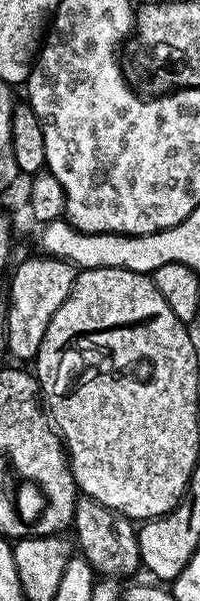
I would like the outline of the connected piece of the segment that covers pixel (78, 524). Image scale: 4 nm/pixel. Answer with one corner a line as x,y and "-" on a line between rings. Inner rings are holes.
84,495
78,496
71,529
72,532
77,532
75,545
80,556
85,558
94,574
105,579
122,579
121,577
129,577
136,569
142,568
134,522
121,513
103,507
103,503

